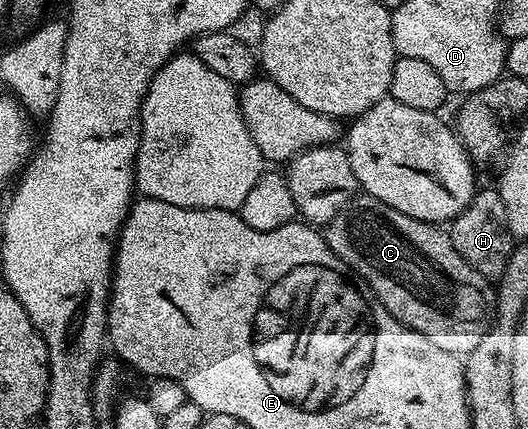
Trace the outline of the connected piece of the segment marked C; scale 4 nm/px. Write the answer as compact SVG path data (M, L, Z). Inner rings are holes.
M362 192L351 198L350 203L324 226L324 237L332 252L340 256L372 288L372 292L388 308L388 312L402 326L428 336L436 348L467 356L480 344L486 334L486 301L491 301L491 283L476 268L472 268L456 252L449 233L441 225L396 212L388 204L376 200L371 194Z

